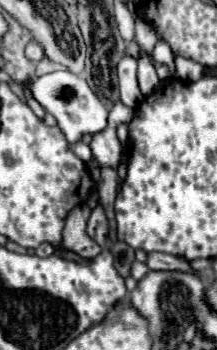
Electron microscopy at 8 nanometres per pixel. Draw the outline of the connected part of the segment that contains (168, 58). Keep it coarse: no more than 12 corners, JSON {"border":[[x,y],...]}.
{"border":[[157,40],[153,58],[157,62],[167,62],[171,76],[175,74],[173,56],[165,40]]}

